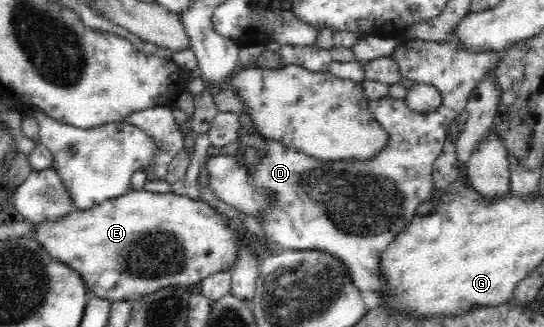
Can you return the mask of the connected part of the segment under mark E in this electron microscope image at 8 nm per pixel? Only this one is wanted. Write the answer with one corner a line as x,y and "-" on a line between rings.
135,189
116,199
103,201
90,209
66,214
56,221
43,221
37,224
36,232
29,235
42,245
52,259
75,269
85,282
90,296
112,302
138,300
172,283
196,287
215,273
229,273
242,249
251,249
260,263
260,256
263,254
258,249
262,250
264,246
258,247
257,244
261,240
249,239
246,234
244,227
231,227
219,211
202,199
192,199
172,192
156,193

